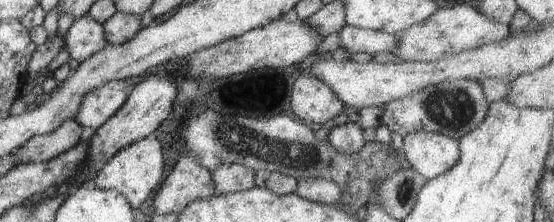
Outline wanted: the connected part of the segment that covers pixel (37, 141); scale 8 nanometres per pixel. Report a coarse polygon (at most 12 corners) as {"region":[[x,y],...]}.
{"region":[[75,119],[24,142],[16,164],[51,160],[87,141]]}

